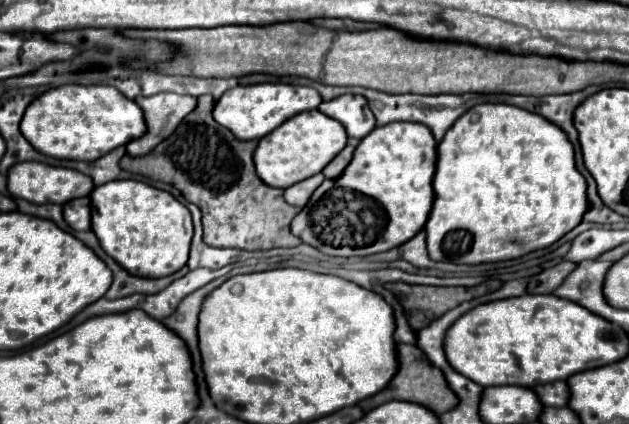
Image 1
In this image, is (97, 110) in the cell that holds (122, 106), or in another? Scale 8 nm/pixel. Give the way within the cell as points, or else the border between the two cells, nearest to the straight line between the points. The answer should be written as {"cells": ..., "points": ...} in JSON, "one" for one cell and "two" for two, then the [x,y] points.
{"cells":"one","points":[[115,114]]}

